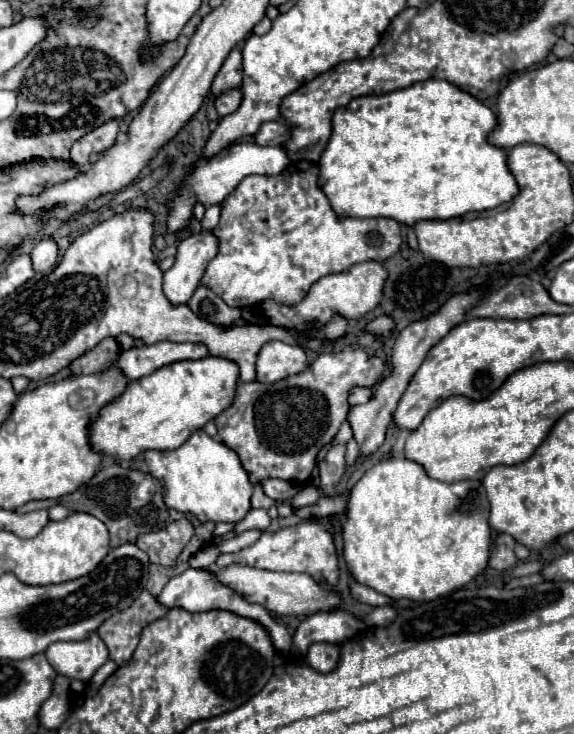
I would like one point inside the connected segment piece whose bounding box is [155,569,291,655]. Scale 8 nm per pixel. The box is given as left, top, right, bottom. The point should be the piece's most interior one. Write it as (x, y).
(195, 590)

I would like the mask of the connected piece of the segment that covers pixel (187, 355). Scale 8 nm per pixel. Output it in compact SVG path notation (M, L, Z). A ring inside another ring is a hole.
M161 341L155 345L145 347L133 347L129 351L121 351L117 359L117 367L125 371L125 375L135 381L145 375L151 375L159 367L185 361L185 359L203 359L209 351L203 343L173 343L173 341Z

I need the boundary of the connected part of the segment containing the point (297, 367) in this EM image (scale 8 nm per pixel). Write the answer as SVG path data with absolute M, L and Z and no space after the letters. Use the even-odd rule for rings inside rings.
M269 341L257 355L257 381L275 383L307 367L307 355L299 345Z

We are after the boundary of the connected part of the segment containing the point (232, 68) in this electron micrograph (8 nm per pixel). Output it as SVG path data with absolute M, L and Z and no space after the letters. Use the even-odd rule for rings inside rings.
M233 49L225 63L221 65L215 81L213 81L213 87L211 87L211 93L213 95L219 95L221 91L227 91L229 87L241 87L241 51L239 49Z

